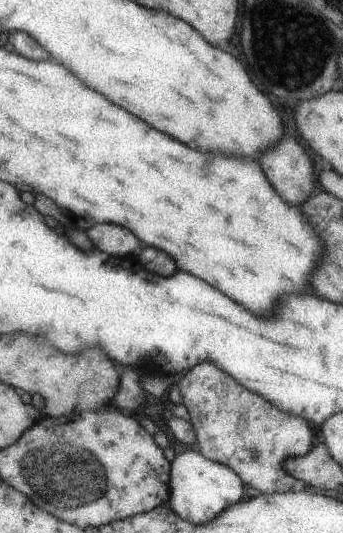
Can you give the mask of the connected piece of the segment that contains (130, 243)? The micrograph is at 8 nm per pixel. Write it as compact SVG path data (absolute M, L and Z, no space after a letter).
M97 224L93 228L84 228L92 246L105 254L117 256L133 256L133 248L139 248L139 240L121 226L113 224Z

